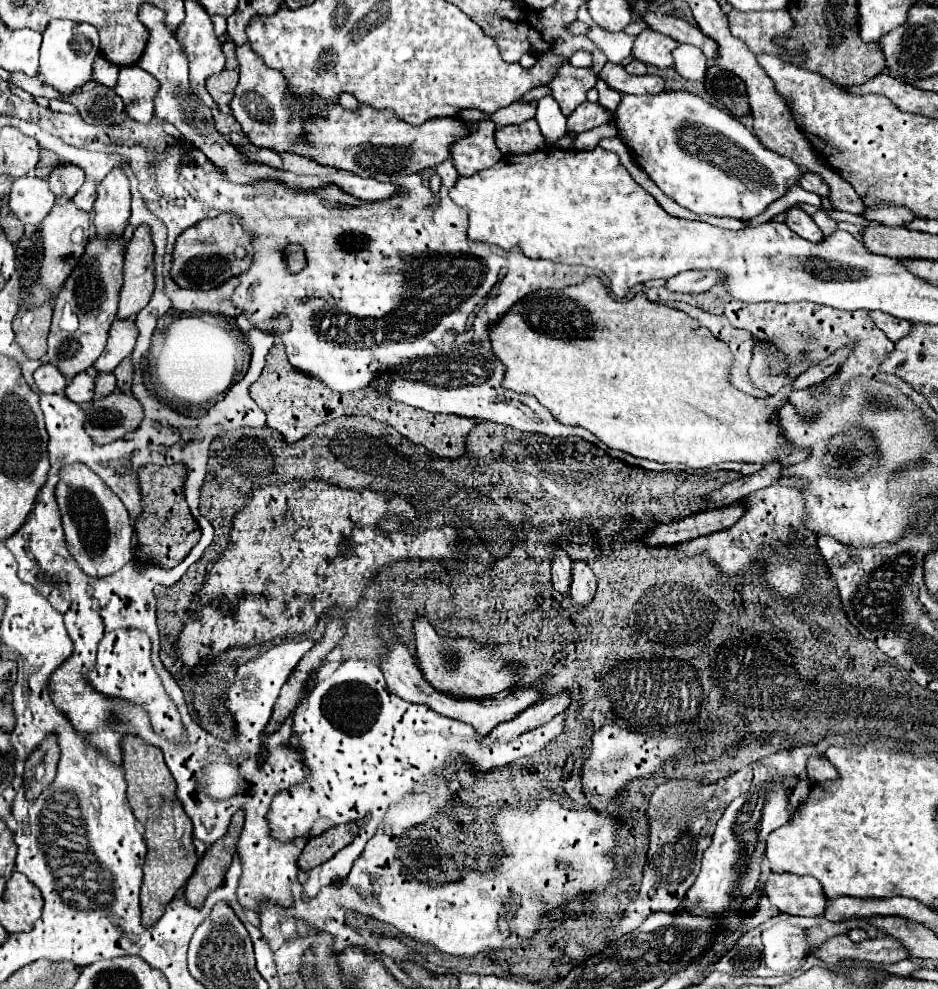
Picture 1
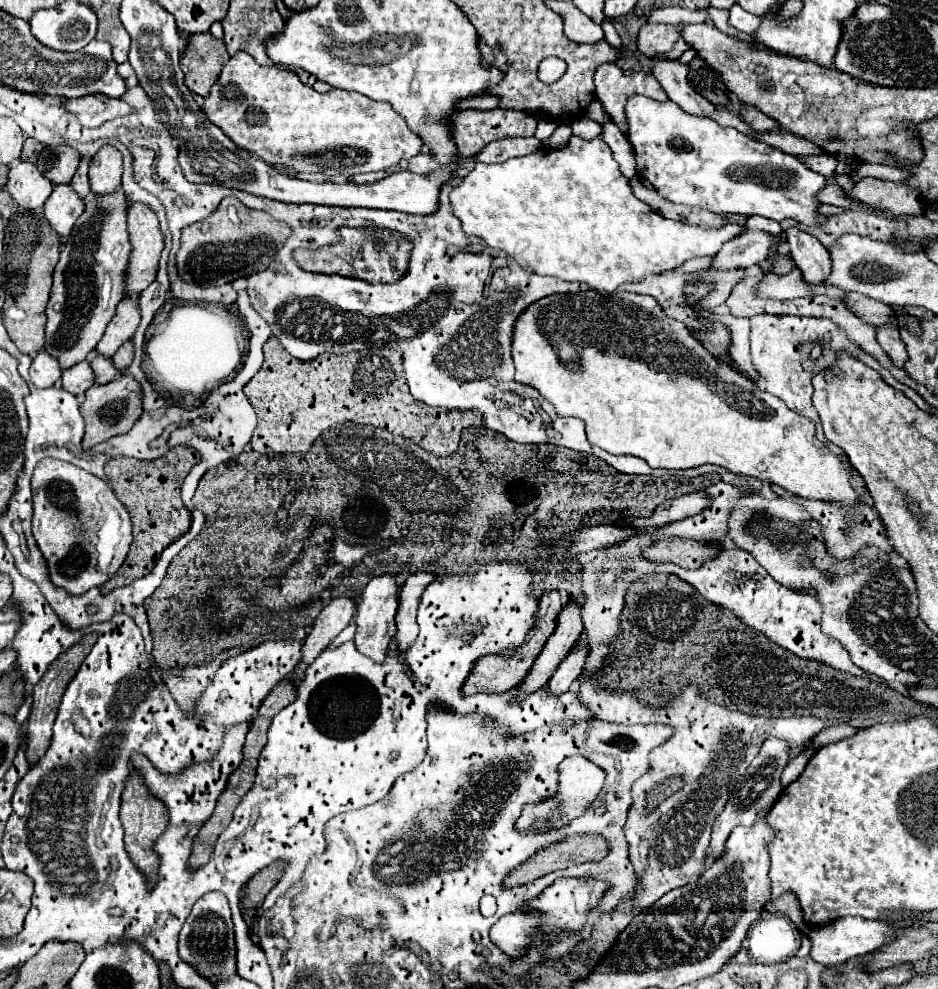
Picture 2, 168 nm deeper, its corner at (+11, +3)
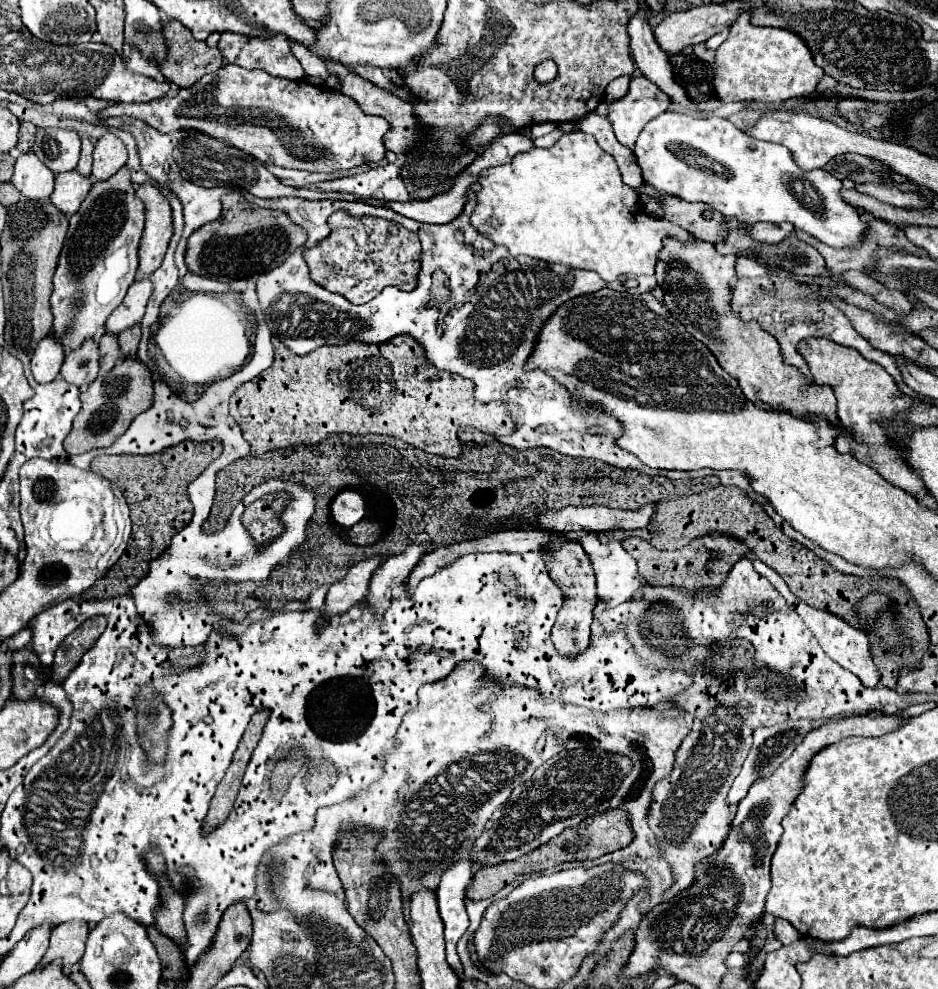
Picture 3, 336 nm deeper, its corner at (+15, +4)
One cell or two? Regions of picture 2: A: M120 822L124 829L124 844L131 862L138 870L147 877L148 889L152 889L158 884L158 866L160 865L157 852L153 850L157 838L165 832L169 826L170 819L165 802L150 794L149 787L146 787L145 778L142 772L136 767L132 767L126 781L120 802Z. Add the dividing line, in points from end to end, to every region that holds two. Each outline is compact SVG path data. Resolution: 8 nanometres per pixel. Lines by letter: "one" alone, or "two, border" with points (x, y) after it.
A: one

